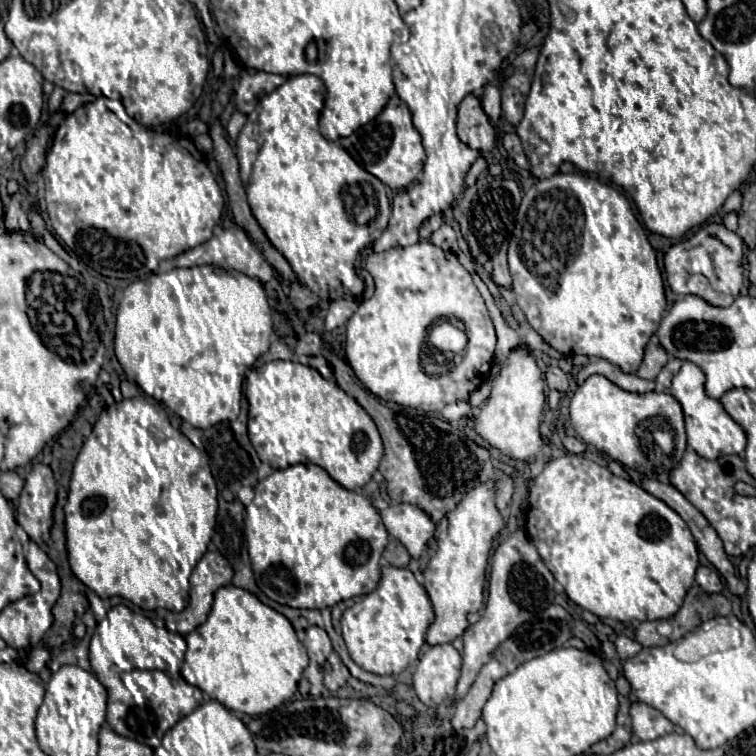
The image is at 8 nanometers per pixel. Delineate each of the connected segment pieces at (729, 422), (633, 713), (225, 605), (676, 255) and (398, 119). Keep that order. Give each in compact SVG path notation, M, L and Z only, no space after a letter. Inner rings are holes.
M684 361L680 371L672 379L672 395L680 401L682 411L684 411L684 421L686 421L686 435L688 435L688 445L702 455L704 459L716 459L720 455L736 453L744 457L744 447L746 447L746 433L744 429L726 413L722 403L718 399L712 399L704 391L704 371L696 367L692 361Z
M634 701L630 707L630 717L632 717L632 729L642 741L658 739L660 735L668 735L676 731L676 725L668 721L660 711L654 707Z
M226 585L216 591L206 623L186 635L186 643L188 649L181 669L185 681L202 689L230 711L240 711L246 715L264 715L288 701L296 693L302 671L308 665L304 645L298 641L290 621L278 611L260 603L250 591L234 585Z
M710 223L698 229L692 237L672 245L664 257L664 269L670 289L676 295L698 295L710 305L728 307L738 297L744 279L744 243L742 239L728 231L722 223ZM712 237L716 239L712 243Z
M394 95L388 101L384 111L374 121L360 127L358 131L354 131L354 135L342 143L360 161L360 165L368 173L372 173L374 177L378 177L384 185L388 185L392 189L406 189L408 185L412 185L416 181L416 177L420 175L424 159L426 159L422 139L412 123L408 105L398 95Z

